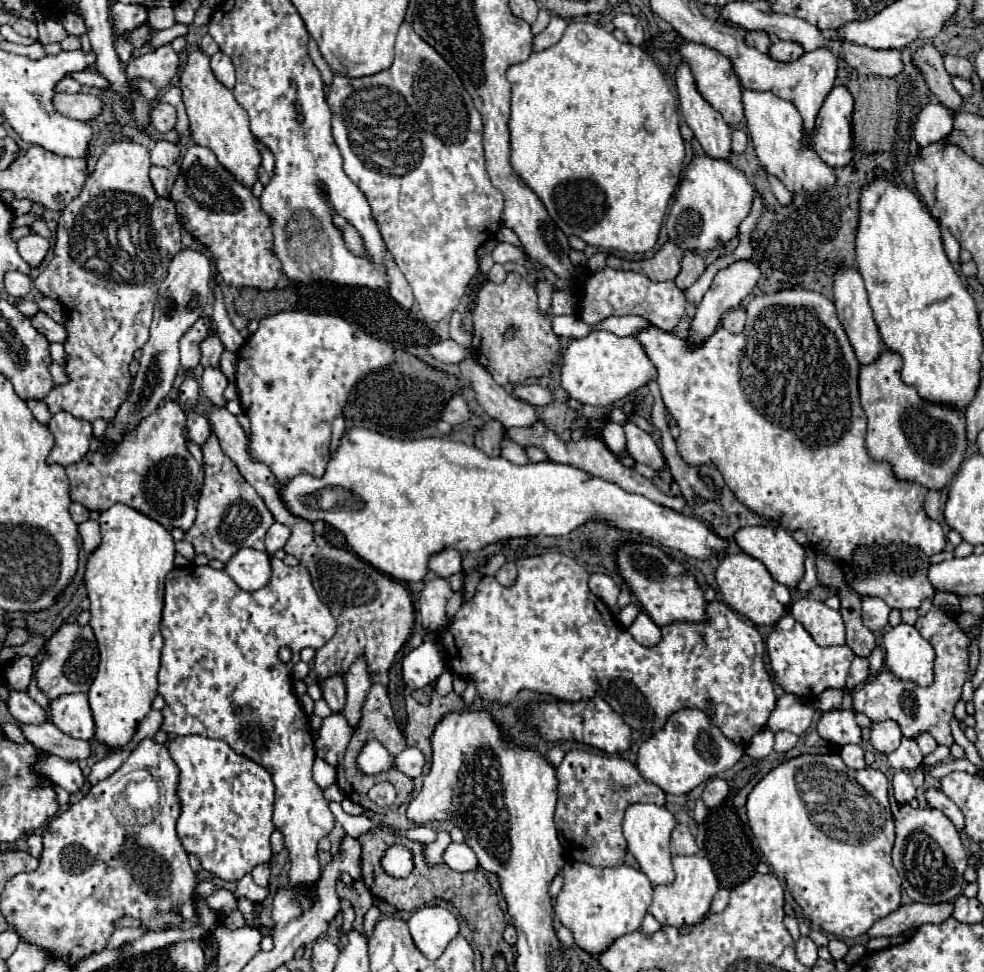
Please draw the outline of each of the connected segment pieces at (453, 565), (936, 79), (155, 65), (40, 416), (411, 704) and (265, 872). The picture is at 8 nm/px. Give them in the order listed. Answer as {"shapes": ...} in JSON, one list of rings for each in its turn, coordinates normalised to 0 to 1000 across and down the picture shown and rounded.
{"shapes":[[[[451,565],[451,567],[437,573],[435,585],[445,594],[455,596],[457,592],[463,592],[463,590],[470,587],[467,577],[470,577],[470,573],[467,573],[467,569],[463,565]]],[[[941,44],[941,46],[933,48],[929,52],[927,67],[931,71],[935,71],[935,75],[937,75],[939,83],[943,85],[945,94],[955,102],[957,108],[961,108],[963,112],[974,112],[976,110],[978,100],[967,90],[965,77],[961,75],[961,71],[957,67],[957,57],[949,46]]],[[[167,46],[167,48],[159,50],[157,55],[144,57],[140,63],[132,63],[128,69],[128,77],[132,81],[134,79],[146,79],[159,92],[165,92],[179,77],[181,63],[183,63],[181,55],[173,46]]],[[[26,410],[26,417],[28,417],[28,421],[33,423],[33,427],[41,433],[41,435],[49,435],[51,433],[51,423],[47,421],[47,417],[43,415],[43,413],[37,413],[37,410]]],[[[439,713],[439,719],[435,725],[427,725],[421,719],[415,719],[415,738],[413,738],[413,754],[415,754],[415,769],[425,769],[431,775],[433,787],[429,797],[421,801],[421,817],[428,812],[431,799],[436,795],[439,780],[437,756],[441,746],[449,740],[451,734],[457,734],[461,729],[470,729],[470,715],[455,713],[453,717]]],[[[262,890],[262,892],[256,896],[256,902],[258,902],[258,908],[260,908],[260,910],[270,913],[270,910],[272,910],[272,902],[274,902],[274,890]]]]}

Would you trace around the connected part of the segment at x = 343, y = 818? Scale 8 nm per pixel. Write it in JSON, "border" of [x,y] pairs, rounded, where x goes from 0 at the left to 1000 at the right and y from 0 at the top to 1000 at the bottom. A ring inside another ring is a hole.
{"border":[[[335,824],[333,828],[335,828],[335,834],[339,836],[341,845],[350,851],[352,859],[356,859],[358,863],[366,863],[366,861],[368,861],[370,857],[374,857],[374,855],[384,855],[384,853],[388,853],[388,849],[386,849],[384,845],[376,843],[376,841],[370,841],[370,838],[368,838],[368,841],[358,841],[358,838],[350,836],[348,830],[346,830],[346,826],[341,826],[341,824]]]}

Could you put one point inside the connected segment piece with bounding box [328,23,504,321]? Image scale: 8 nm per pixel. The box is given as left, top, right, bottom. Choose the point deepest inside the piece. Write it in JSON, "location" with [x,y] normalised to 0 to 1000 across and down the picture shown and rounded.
{"location":[418,143]}

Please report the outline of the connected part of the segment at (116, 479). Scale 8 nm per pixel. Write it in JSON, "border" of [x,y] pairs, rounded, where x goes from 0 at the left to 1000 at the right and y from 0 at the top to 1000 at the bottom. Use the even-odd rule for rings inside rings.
{"border":[[[167,413],[161,421],[146,429],[134,443],[126,445],[122,454],[106,452],[102,462],[87,466],[83,474],[69,478],[71,511],[91,526],[108,526],[116,517],[130,520],[165,542],[175,546],[183,542],[193,544],[199,532],[201,507],[205,503],[205,478],[189,462],[189,425],[179,413]],[[108,462],[114,462],[108,466]]]}

